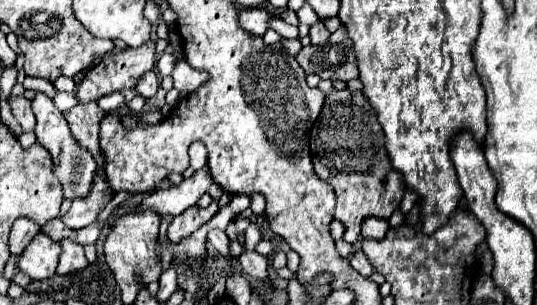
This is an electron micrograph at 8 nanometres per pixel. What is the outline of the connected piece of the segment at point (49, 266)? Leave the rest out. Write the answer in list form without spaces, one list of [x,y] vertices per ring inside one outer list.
[[[36,234],[36,238],[28,244],[24,254],[18,260],[18,268],[28,274],[32,280],[46,280],[54,276],[60,256],[60,242],[52,240],[46,234]]]

